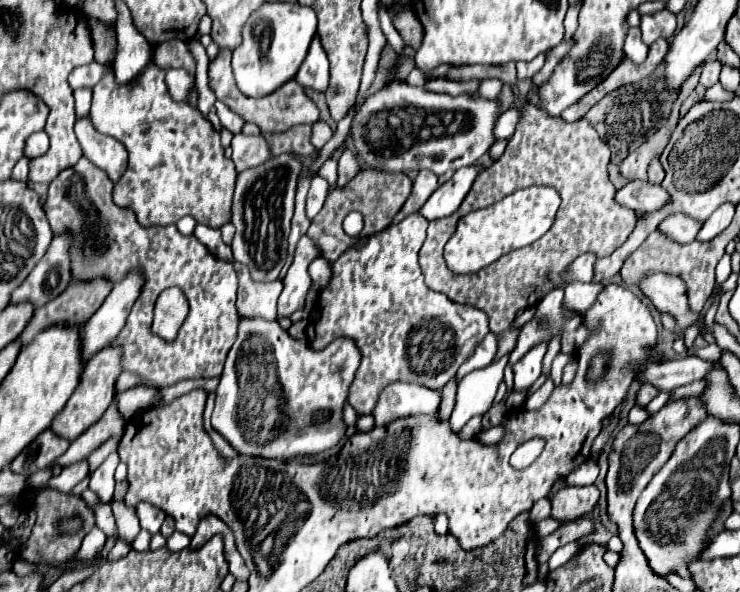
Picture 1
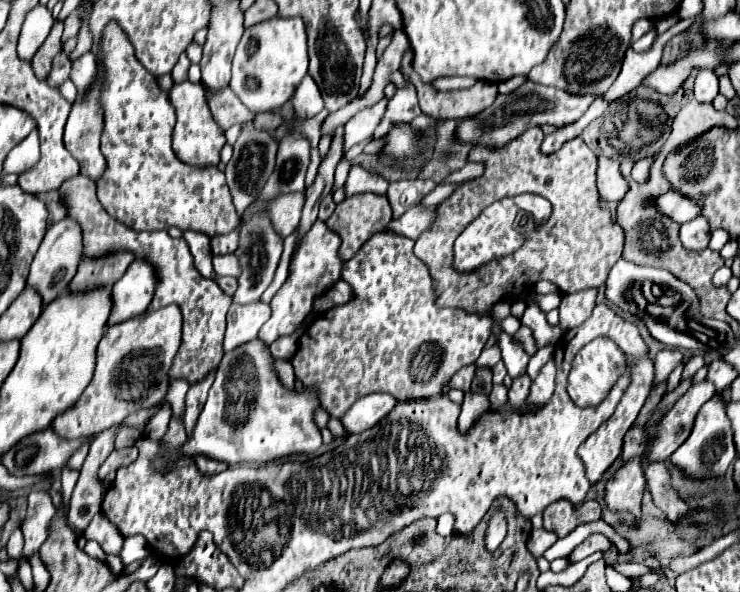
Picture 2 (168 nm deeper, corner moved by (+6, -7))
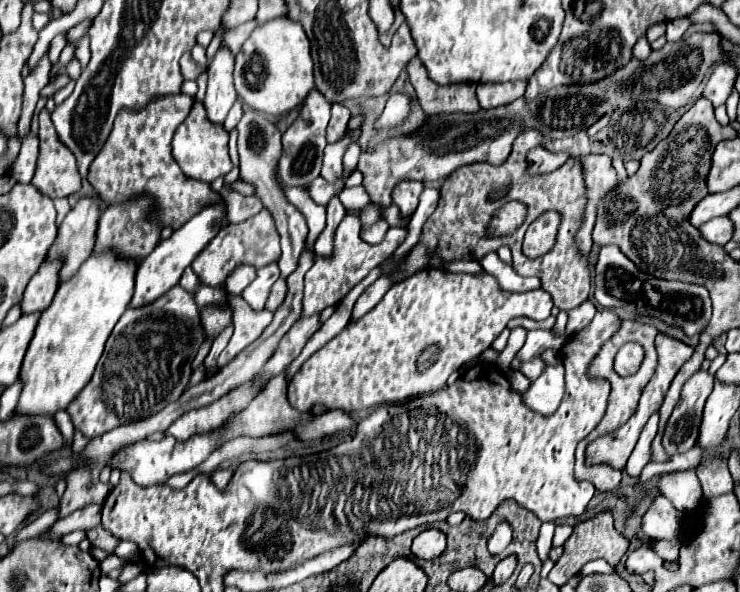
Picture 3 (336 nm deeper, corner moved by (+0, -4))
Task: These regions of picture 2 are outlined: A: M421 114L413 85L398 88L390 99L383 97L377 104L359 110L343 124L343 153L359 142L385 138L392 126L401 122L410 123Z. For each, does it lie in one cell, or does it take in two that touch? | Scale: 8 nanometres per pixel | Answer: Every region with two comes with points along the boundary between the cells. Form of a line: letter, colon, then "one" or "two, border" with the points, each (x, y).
A: two, border (389, 99), (372, 134), (373, 137)

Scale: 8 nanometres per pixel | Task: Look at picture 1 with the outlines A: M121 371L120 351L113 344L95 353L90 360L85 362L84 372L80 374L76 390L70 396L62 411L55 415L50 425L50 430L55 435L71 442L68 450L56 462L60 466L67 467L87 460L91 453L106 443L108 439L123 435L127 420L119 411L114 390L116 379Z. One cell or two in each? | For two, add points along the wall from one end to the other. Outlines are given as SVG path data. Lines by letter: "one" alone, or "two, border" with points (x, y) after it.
A: two, border (115, 396), (101, 416), (70, 441)

